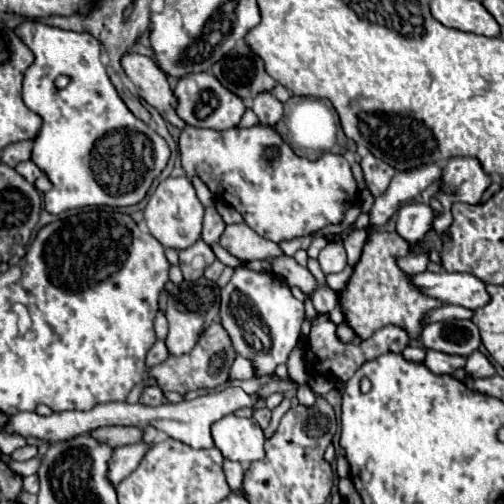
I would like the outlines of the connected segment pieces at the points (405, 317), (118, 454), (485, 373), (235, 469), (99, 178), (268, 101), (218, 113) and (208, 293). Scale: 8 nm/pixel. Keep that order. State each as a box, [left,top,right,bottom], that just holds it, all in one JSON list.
[[340,229,442,339],[108,443,150,487],[466,351,496,379],[224,461,244,491],[14,21,170,215],[250,91,282,125],[174,73,246,129],[166,277,220,355]]

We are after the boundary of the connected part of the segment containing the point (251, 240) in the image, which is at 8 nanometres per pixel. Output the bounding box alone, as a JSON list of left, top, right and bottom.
[220,223,282,261]

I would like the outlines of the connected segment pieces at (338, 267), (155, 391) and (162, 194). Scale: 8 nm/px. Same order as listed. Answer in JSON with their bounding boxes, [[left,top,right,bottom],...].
[[318,241,348,273],[140,387,164,405],[144,177,204,251]]

